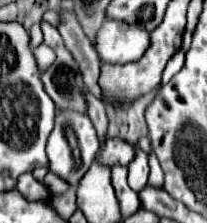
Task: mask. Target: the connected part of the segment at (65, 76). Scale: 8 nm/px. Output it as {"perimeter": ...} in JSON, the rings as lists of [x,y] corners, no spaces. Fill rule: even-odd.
{"perimeter":[[[41,21],[41,31],[45,35],[45,45],[49,45],[57,53],[55,67],[49,67],[43,73],[45,91],[55,101],[55,107],[85,111],[87,109],[85,99],[83,99],[85,85],[83,85],[81,73],[79,73],[71,53],[63,45],[59,31],[53,25],[49,25],[47,21]]]}

